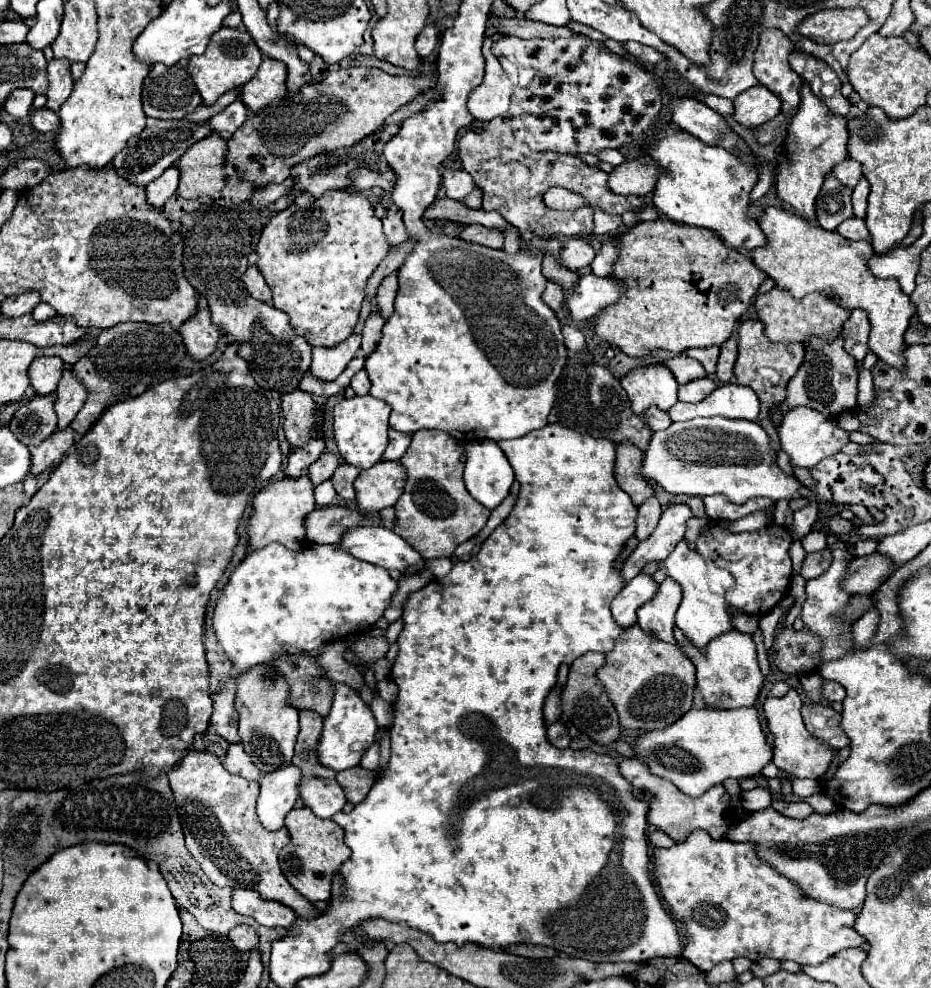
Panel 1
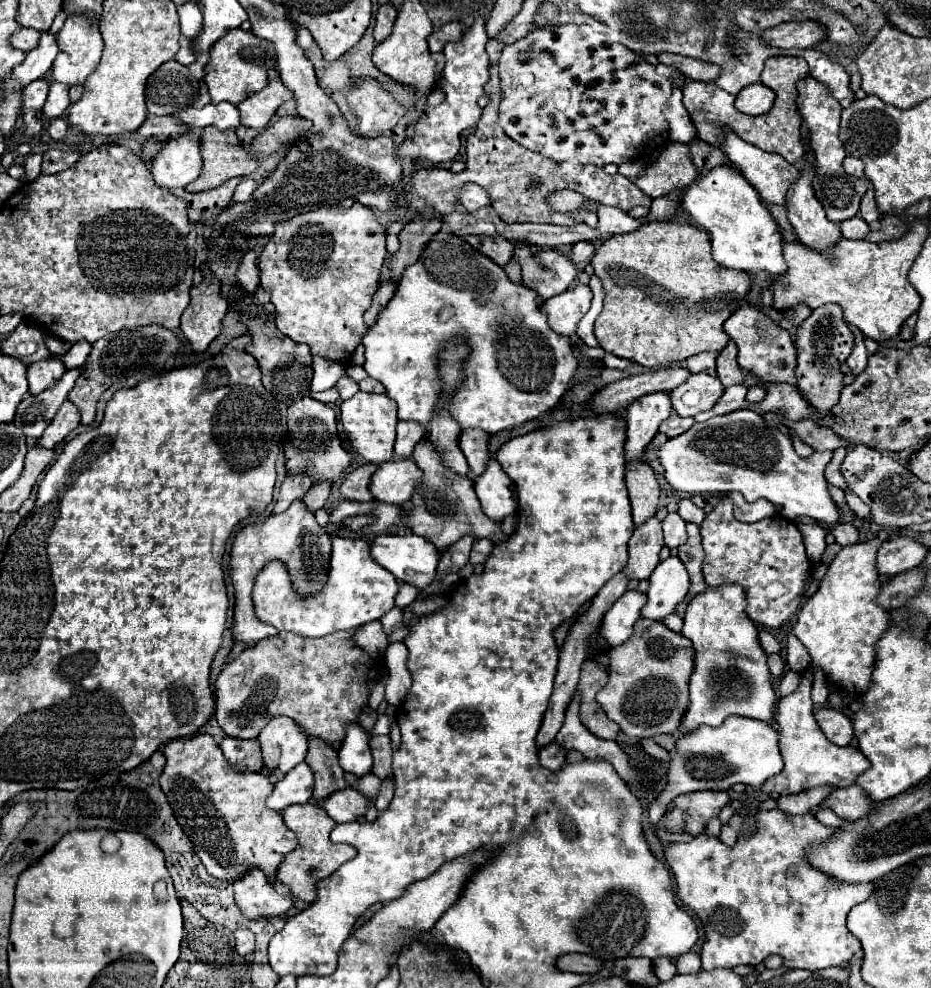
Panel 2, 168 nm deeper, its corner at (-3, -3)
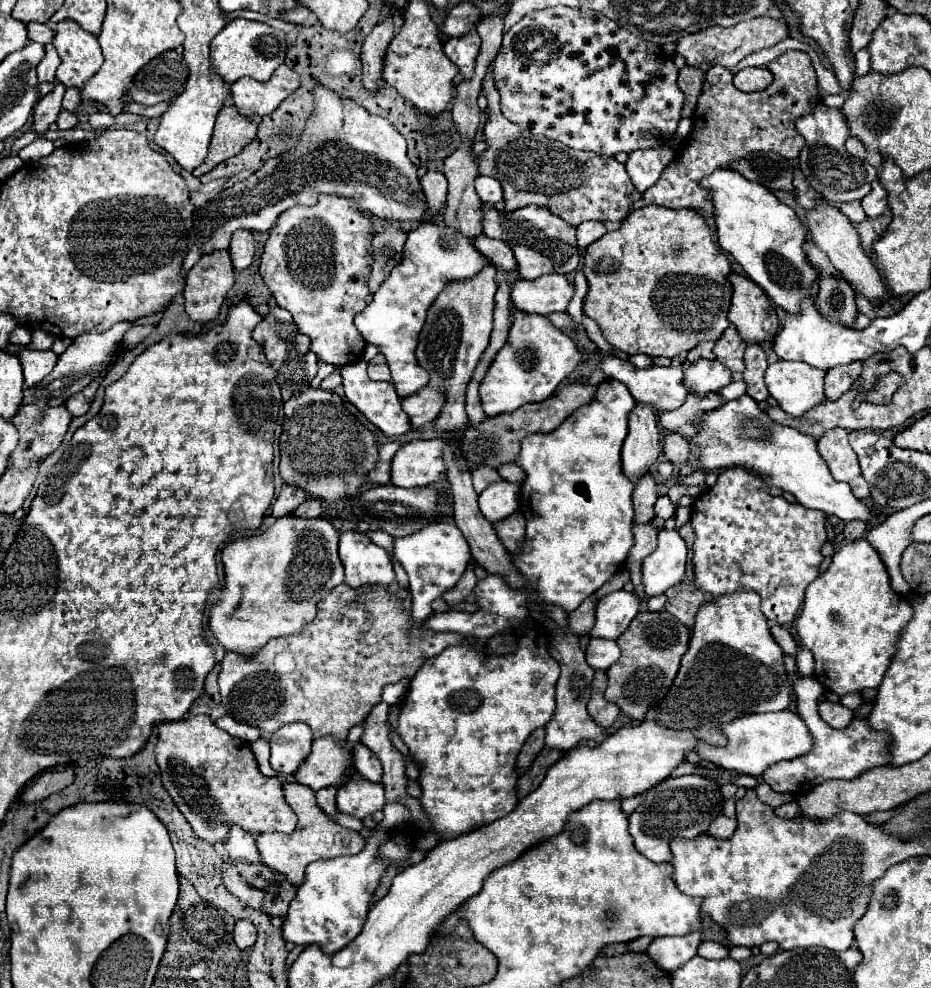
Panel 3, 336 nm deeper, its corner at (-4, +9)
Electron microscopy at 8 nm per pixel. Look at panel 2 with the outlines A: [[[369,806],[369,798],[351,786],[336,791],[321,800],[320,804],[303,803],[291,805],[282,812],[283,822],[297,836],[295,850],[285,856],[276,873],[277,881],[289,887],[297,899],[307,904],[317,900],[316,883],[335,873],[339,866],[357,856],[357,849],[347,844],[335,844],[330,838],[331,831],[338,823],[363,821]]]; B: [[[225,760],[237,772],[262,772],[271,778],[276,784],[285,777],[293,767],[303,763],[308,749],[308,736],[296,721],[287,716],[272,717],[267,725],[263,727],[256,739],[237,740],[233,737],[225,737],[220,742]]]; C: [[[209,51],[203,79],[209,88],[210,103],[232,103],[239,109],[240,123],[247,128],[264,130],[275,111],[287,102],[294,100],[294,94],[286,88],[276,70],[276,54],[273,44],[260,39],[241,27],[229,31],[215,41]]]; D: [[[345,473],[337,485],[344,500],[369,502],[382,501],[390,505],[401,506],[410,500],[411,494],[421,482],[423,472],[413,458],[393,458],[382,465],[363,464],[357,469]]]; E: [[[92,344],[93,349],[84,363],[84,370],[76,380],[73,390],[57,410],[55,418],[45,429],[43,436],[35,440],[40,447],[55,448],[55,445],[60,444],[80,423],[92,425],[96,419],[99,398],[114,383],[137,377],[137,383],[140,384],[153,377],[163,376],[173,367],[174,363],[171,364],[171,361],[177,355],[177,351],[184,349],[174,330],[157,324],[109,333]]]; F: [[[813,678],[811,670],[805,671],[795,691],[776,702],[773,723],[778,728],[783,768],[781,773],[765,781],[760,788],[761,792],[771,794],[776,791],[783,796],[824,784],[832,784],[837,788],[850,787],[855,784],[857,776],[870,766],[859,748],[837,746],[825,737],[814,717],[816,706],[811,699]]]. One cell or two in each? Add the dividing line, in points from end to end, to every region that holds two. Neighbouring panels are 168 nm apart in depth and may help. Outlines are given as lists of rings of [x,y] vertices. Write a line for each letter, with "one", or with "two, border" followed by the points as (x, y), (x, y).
A: two, border (320, 804), (328, 814), (337, 823)
B: two, border (256, 739), (259, 755), (263, 770)
C: two, border (275, 69), (271, 68), (267, 72), (267, 83), (263, 88), (253, 92), (236, 106)
D: two, border (378, 465), (372, 473), (367, 486), (373, 499)
E: two, border (68, 397), (79, 411), (80, 422)
F: one

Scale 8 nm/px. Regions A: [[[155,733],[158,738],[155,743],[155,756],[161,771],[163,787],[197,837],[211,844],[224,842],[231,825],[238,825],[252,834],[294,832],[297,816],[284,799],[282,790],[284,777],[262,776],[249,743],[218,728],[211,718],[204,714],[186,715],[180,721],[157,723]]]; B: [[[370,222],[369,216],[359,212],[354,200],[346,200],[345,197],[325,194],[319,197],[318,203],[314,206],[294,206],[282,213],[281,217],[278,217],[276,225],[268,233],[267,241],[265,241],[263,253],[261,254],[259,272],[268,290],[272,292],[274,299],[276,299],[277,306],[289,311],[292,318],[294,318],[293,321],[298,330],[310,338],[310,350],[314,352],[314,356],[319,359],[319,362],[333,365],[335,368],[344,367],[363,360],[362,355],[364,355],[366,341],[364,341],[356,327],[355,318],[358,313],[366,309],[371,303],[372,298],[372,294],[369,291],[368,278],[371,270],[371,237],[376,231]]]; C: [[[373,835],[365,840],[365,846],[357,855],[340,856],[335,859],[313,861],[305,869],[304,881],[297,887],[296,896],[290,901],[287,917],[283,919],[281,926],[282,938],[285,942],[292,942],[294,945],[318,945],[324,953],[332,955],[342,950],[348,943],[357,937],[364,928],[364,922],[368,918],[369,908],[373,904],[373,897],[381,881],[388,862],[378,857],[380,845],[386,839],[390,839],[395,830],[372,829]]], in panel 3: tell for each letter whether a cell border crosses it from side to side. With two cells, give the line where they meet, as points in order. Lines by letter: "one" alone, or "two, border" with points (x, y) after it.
A: one
B: one
C: one

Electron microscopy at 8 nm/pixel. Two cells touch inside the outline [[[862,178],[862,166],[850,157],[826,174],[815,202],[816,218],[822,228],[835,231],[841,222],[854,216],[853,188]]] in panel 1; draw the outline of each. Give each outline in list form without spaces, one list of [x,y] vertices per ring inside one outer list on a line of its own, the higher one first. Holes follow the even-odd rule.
[[[850,157],[845,158],[842,162],[834,166],[832,173],[841,185],[848,186],[852,189],[863,178],[862,166],[857,160],[853,160]]]
[[[828,172],[815,202],[818,224],[826,230],[835,231],[841,222],[852,218],[852,194],[852,188],[841,185],[835,175]]]

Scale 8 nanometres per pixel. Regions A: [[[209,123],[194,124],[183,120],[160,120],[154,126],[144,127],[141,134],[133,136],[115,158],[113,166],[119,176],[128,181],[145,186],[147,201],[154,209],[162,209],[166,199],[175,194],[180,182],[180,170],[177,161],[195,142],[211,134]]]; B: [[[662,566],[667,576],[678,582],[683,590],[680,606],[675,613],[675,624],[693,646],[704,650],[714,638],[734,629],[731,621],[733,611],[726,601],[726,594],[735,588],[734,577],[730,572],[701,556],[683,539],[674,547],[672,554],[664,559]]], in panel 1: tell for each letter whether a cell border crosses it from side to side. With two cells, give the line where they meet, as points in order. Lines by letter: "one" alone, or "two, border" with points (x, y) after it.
A: two, border (176, 163), (170, 165), (145, 186)
B: one

